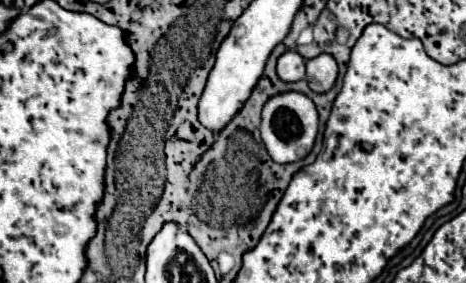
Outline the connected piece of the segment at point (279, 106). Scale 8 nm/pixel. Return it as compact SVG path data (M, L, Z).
M285 91L273 95L265 105L263 105L263 121L261 121L261 139L275 163L291 163L303 159L317 137L317 109L313 101L299 91Z

